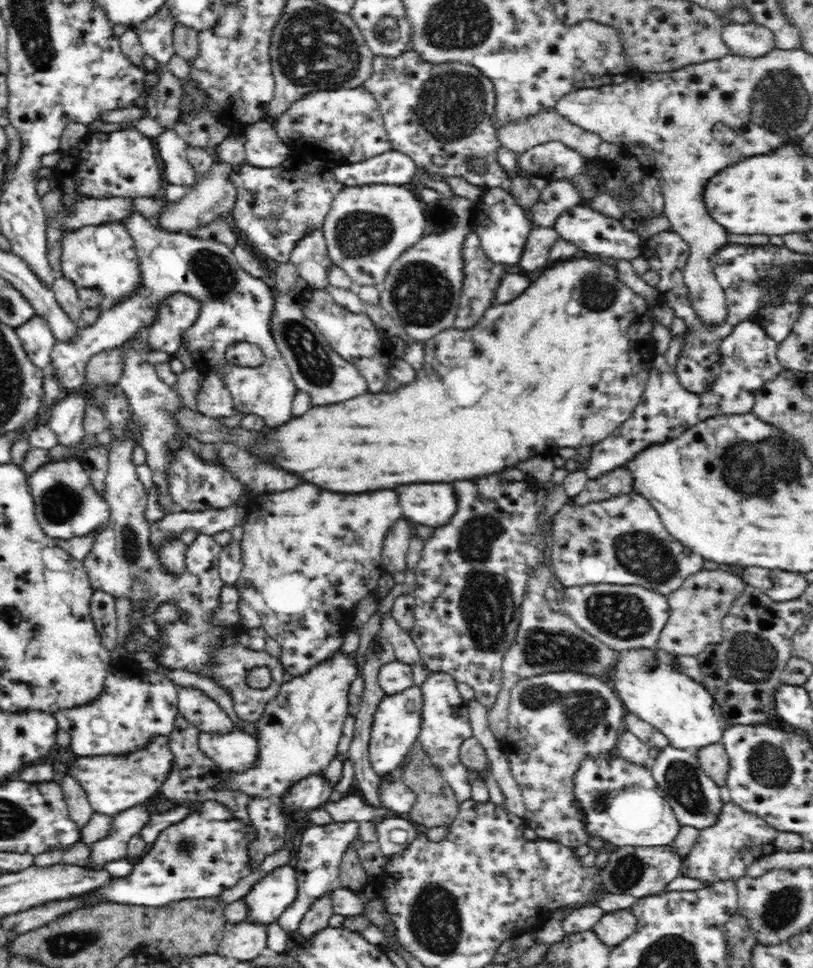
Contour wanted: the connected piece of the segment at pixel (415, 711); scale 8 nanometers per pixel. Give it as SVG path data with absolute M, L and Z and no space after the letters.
M415 685L394 696L385 696L373 716L368 743L369 768L378 776L392 772L415 744L420 726L421 691Z

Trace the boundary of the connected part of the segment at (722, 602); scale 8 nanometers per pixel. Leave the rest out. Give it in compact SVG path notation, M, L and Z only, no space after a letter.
M705 570L689 576L683 585L667 596L668 618L664 623L657 647L679 656L698 656L712 642L723 637L724 618L730 614L735 600L746 590L747 582L734 572Z

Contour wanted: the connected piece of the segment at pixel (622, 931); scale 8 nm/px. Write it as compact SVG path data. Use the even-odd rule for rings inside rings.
M622 909L606 913L605 916L591 928L591 931L607 947L628 939L639 927L637 912L632 909Z

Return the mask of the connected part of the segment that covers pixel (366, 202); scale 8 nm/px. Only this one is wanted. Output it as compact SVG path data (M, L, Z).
M372 183L364 186L344 187L334 198L331 209L323 222L324 235L328 251L351 278L353 285L376 283L383 279L385 270L396 260L396 257L409 246L412 246L424 234L424 215L416 194L404 185L392 183Z

